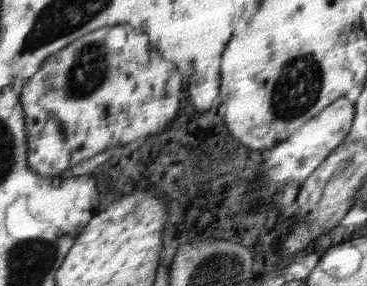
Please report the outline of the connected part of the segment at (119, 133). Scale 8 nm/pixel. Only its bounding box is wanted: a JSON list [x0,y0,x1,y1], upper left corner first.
[19,25,183,176]

